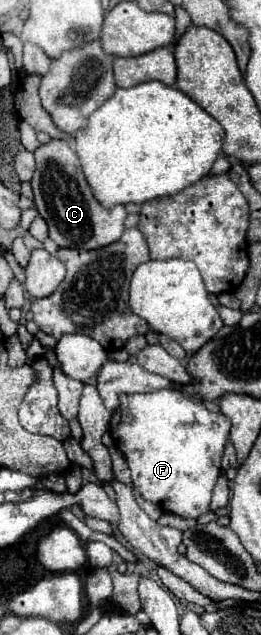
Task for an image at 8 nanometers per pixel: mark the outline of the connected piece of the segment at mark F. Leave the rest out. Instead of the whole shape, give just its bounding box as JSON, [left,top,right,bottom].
[111,388,231,518]

